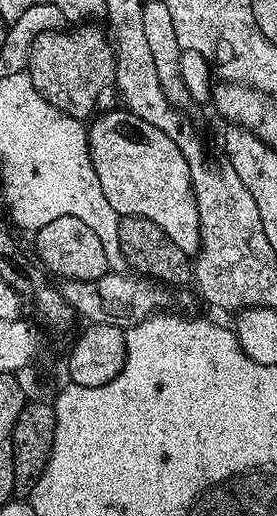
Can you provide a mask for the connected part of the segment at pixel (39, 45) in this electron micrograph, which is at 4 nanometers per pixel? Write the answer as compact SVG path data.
M84 22L72 27L76 28L38 34L30 46L26 71L38 94L42 94L50 106L84 122L97 111L96 99L107 88L113 87L116 55L109 33L103 27L100 29L96 22Z

